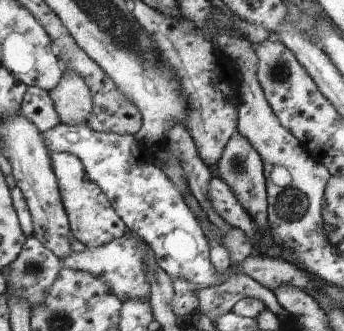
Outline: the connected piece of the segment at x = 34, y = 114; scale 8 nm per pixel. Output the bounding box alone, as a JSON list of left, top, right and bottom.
[21,86,61,133]

